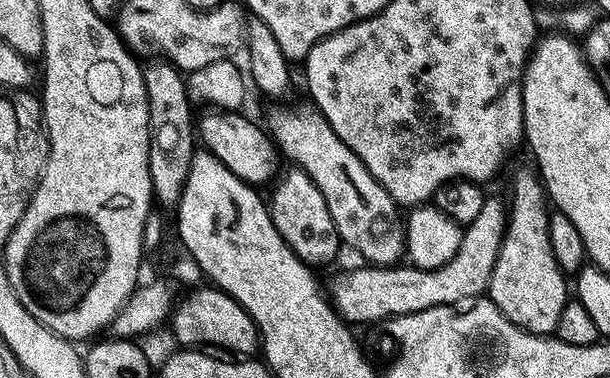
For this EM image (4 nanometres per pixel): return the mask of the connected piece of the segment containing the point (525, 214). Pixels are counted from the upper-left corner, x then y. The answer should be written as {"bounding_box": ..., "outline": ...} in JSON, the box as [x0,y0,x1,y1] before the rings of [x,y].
{"bounding_box":[487,169,569,336],"outline":[[[534,169],[517,171],[511,178],[507,231],[487,286],[491,302],[497,304],[514,326],[544,336],[555,334],[561,308],[569,301],[568,279],[550,246],[550,220],[549,199],[542,178]]]}

